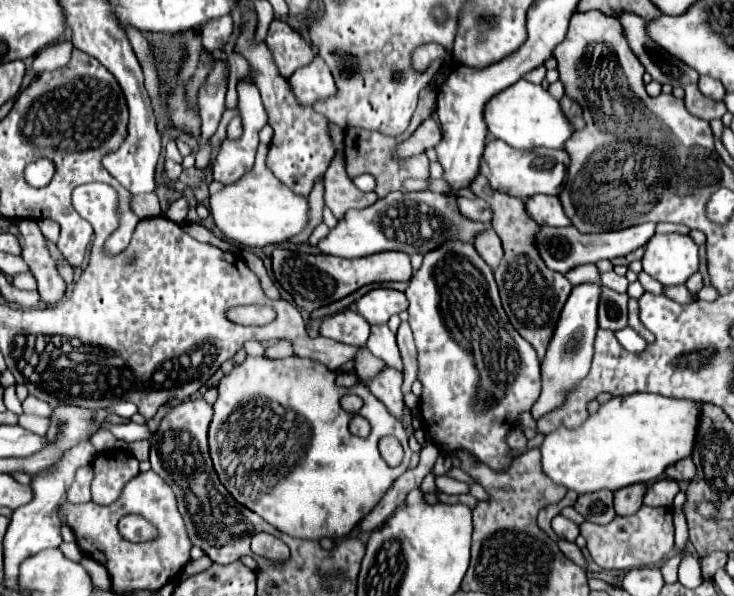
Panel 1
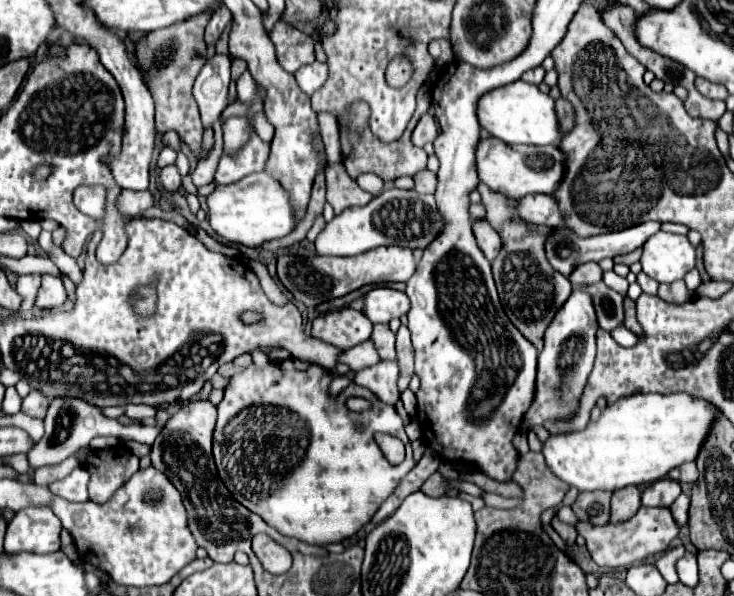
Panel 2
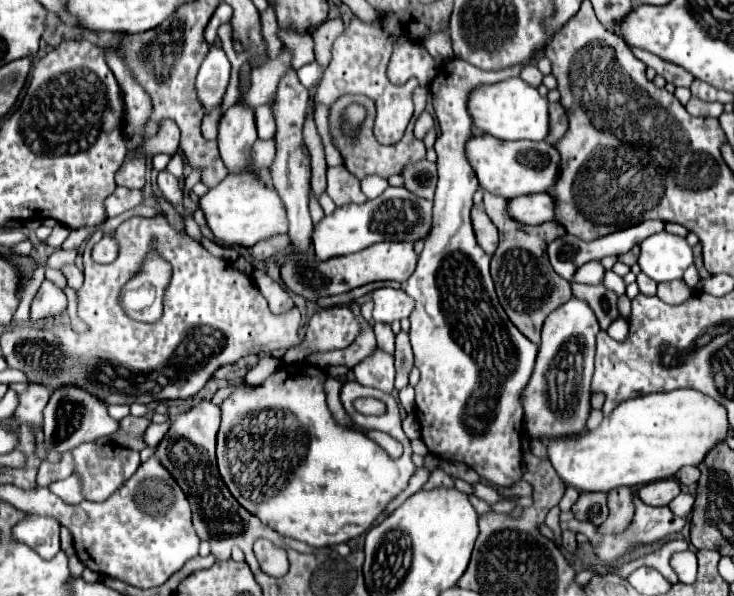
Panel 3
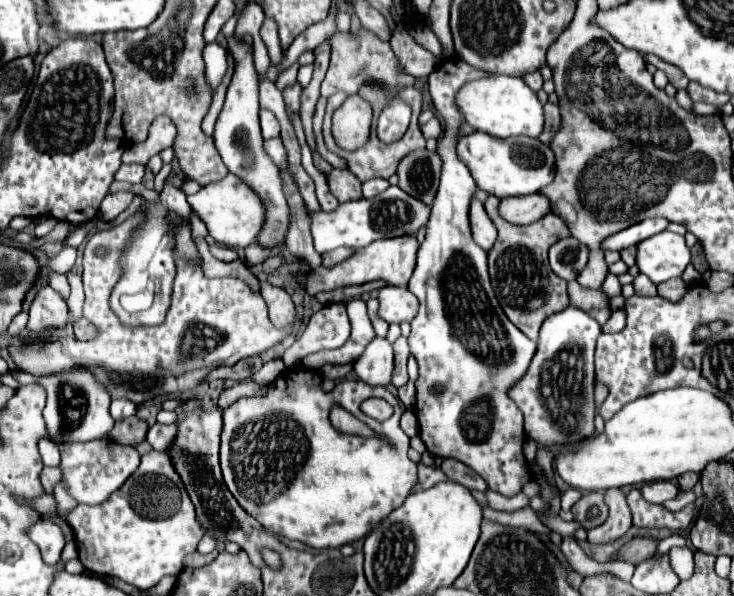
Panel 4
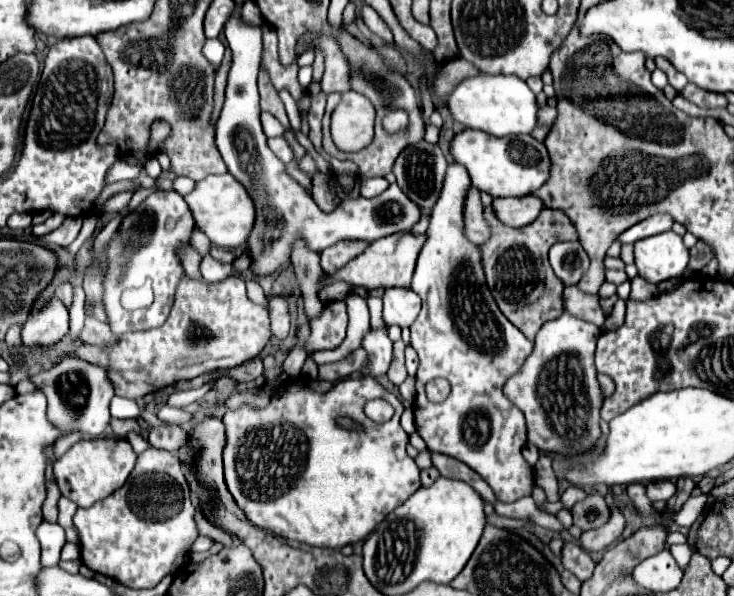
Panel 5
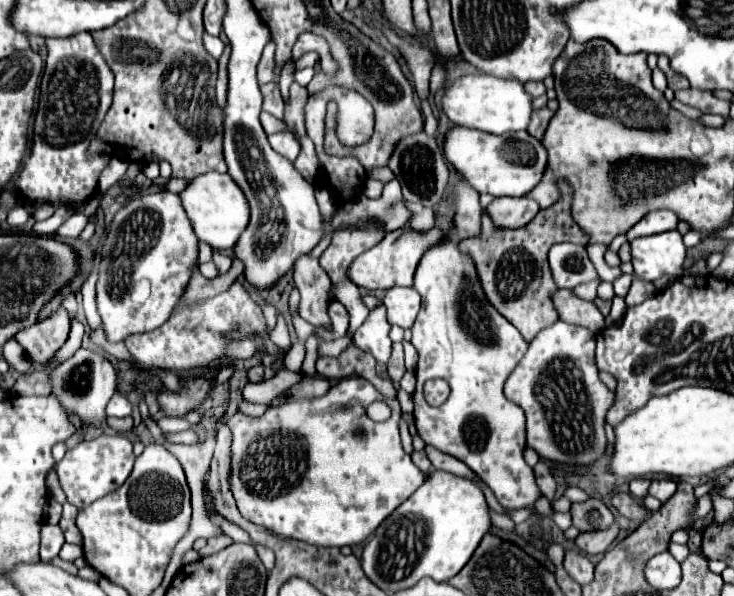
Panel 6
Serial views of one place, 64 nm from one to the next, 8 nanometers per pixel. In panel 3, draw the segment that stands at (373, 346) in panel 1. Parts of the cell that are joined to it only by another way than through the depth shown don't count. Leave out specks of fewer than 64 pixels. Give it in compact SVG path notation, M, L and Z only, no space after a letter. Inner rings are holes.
M374 324L374 334L382 352L394 352L394 332L390 330L390 324Z

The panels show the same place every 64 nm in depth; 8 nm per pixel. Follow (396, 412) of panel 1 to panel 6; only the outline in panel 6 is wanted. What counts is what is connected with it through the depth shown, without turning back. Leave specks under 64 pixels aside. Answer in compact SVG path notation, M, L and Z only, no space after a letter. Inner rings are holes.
M378 306L370 312L368 320L358 328L354 336L354 344L366 352L370 352L376 362L388 364L392 352L392 340L388 338L390 324L386 322L386 308Z

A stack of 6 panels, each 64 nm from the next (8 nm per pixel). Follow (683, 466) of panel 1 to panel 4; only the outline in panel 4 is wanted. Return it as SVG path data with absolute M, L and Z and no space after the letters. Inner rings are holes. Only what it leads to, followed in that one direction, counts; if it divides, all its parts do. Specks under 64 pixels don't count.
M684 472L682 476L678 476L680 490L690 490L690 488L694 488L694 484L698 482L698 478L700 478L698 472Z

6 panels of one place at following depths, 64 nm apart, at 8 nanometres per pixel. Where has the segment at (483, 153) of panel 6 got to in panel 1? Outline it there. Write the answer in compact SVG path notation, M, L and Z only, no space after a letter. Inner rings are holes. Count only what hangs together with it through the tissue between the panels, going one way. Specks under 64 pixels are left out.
M494 140L486 144L486 150L482 154L480 170L488 178L492 188L498 188L500 192L522 196L522 200L536 196L536 194L554 194L558 196L562 192L562 184L566 180L566 172L570 166L570 158L566 150L550 150L550 148L534 148L534 150L514 150L502 140Z

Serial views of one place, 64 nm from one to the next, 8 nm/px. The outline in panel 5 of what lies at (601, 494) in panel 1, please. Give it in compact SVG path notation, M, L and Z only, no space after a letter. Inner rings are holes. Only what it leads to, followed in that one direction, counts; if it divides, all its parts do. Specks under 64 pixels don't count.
M588 494L582 502L576 502L570 512L574 516L574 524L582 530L598 528L610 518L610 510L600 494Z

